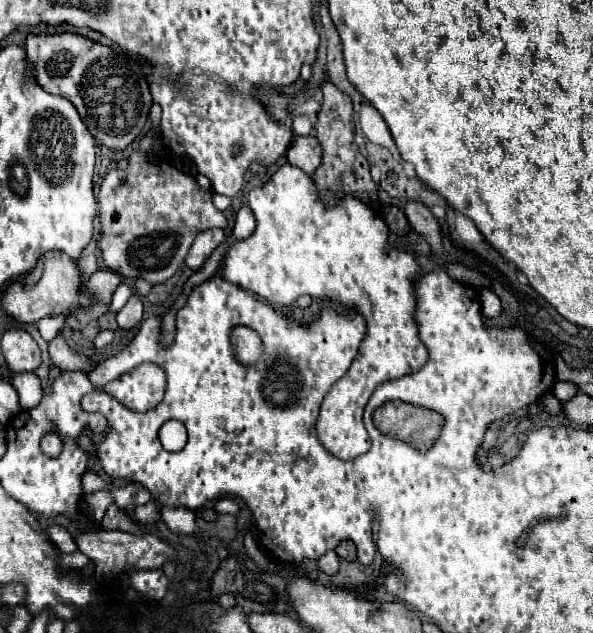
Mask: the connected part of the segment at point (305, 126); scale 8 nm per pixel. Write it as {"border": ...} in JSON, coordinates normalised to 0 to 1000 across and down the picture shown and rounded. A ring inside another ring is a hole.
{"border":[[[499,183],[492,202],[503,215],[519,215],[519,212],[526,212],[526,190],[519,183]]]}

